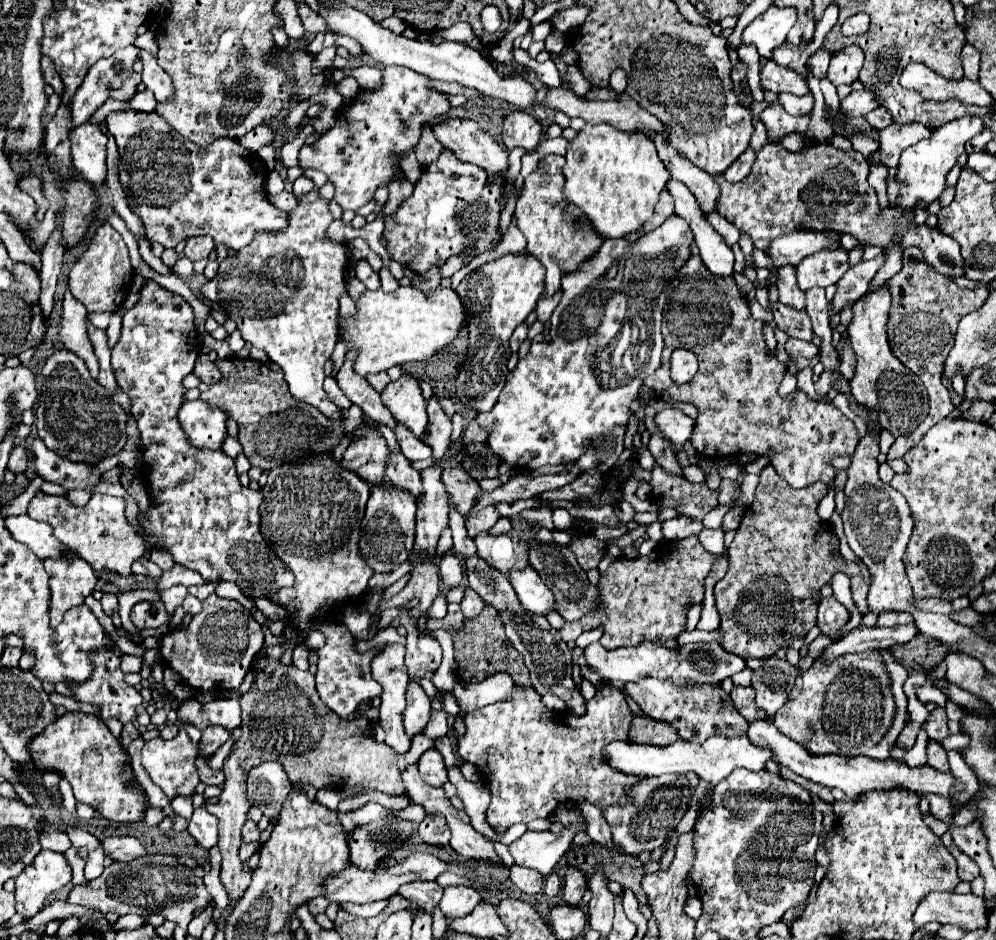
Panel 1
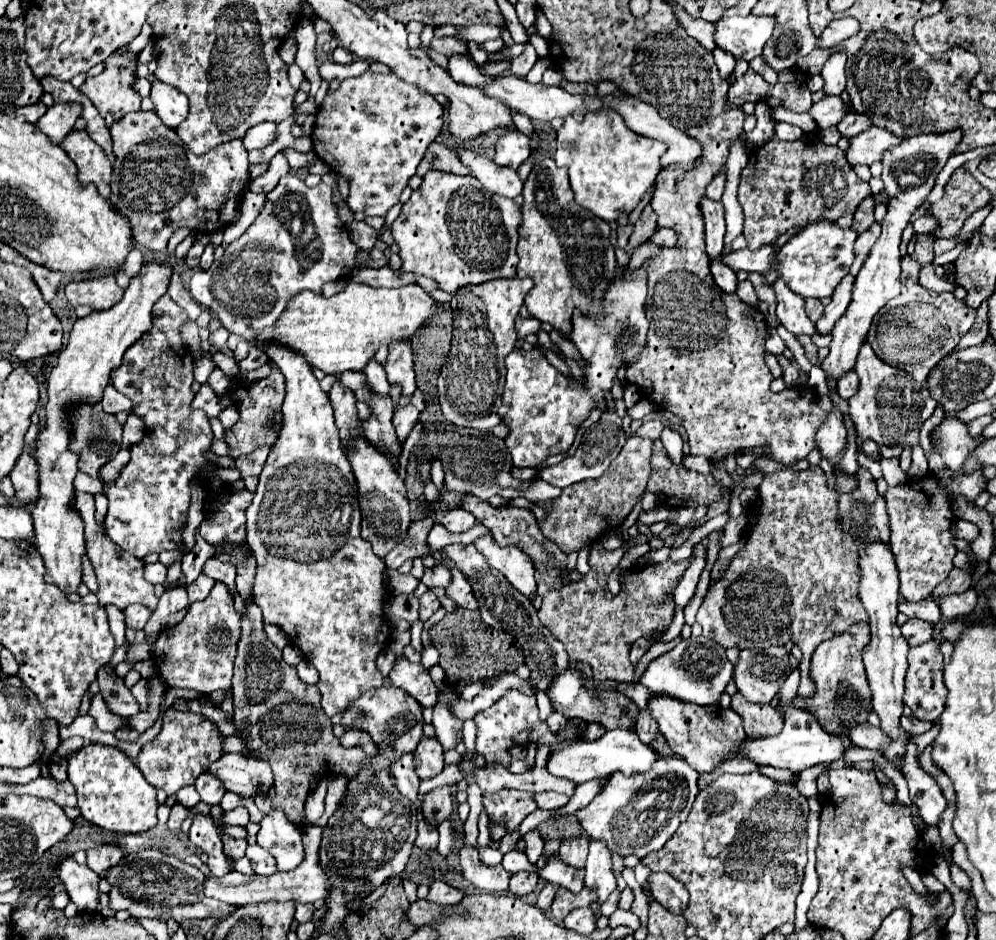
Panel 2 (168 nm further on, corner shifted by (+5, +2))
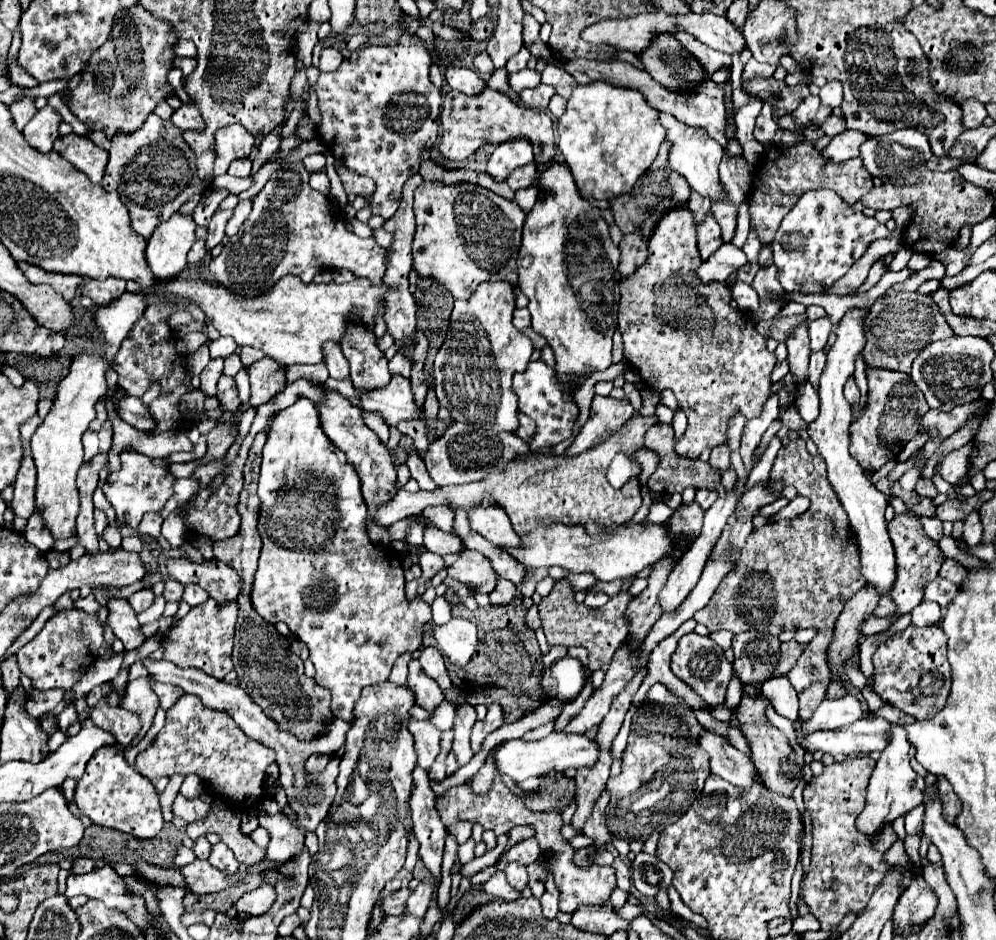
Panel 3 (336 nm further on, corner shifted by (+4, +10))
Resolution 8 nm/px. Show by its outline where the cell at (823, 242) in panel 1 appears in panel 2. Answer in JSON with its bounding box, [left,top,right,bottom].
[722,246,776,272]

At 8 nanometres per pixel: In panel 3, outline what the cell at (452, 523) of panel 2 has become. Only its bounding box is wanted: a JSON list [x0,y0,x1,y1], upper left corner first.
[423,506,455,534]

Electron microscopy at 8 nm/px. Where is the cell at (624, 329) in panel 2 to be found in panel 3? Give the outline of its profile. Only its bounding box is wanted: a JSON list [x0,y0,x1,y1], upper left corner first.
[511,360,579,450]

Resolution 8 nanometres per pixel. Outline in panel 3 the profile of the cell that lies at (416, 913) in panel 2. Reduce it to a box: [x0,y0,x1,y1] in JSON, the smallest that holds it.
[383,888,411,916]

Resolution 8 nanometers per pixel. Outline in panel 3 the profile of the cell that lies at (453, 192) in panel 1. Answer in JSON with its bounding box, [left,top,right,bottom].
[413,182,525,298]

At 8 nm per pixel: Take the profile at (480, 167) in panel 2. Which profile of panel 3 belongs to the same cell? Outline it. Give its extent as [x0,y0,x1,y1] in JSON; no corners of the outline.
[505,162,537,190]

